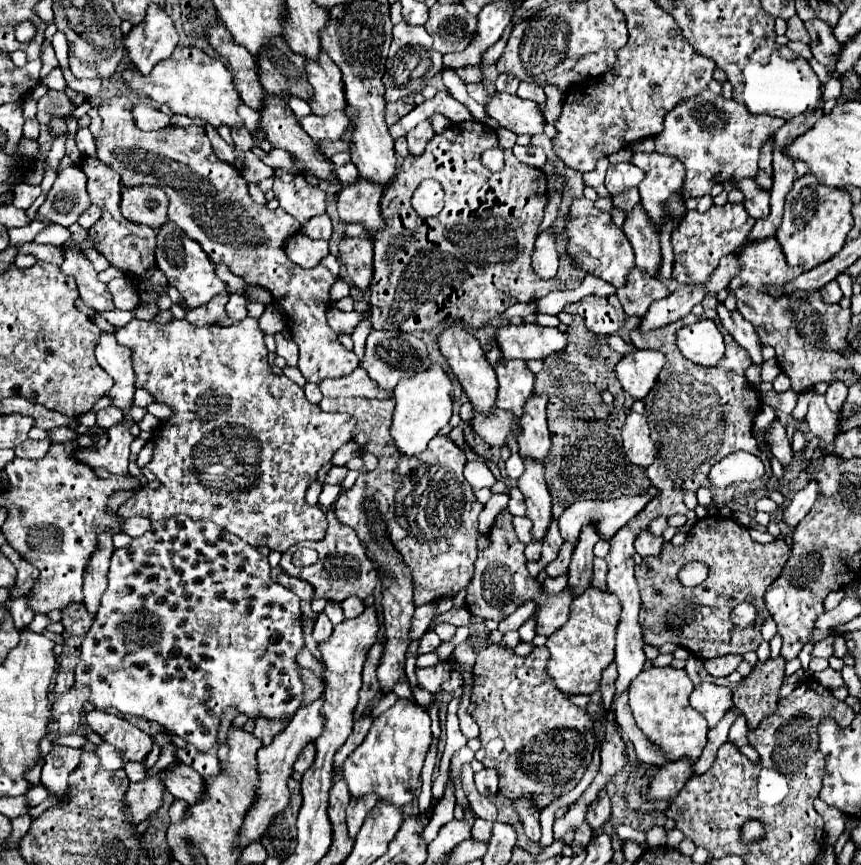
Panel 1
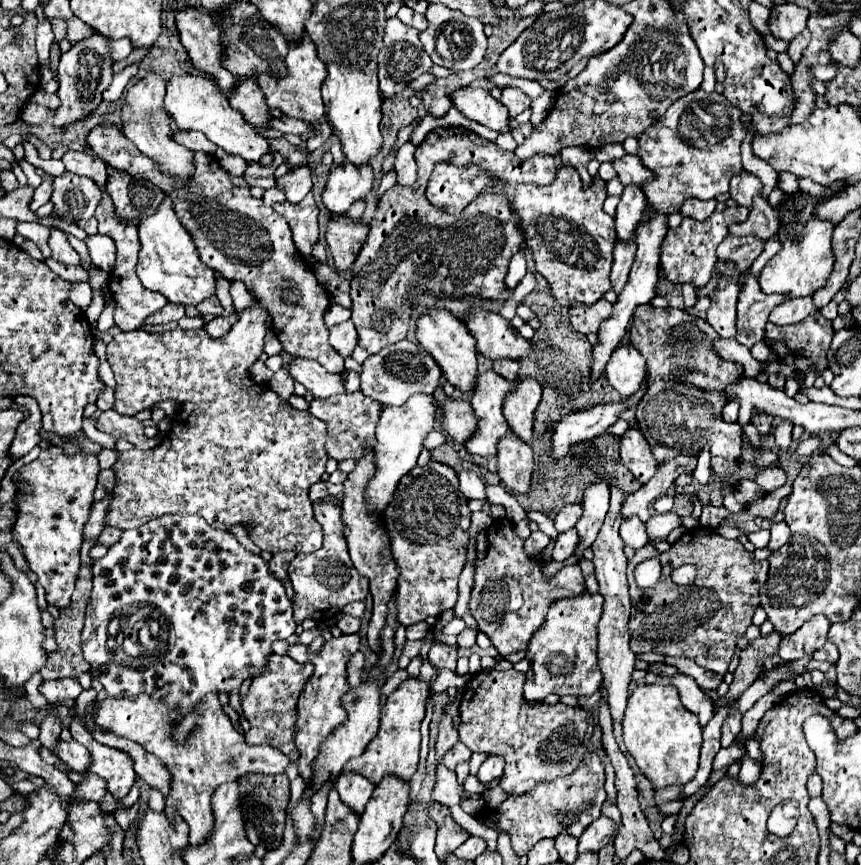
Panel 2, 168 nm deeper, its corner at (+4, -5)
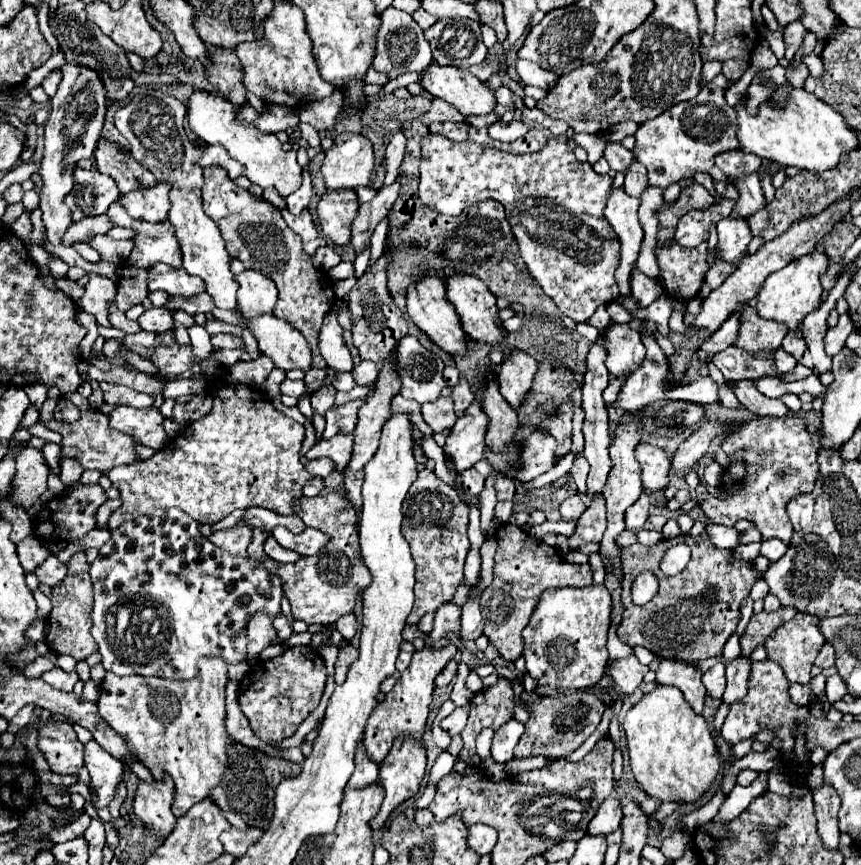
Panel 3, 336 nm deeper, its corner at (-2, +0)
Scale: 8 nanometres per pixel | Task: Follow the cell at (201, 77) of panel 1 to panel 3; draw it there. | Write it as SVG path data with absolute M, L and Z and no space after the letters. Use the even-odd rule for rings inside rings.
M193 91L187 101L187 119L191 131L209 143L223 145L233 159L237 159L241 165L245 165L245 177L249 177L251 183L265 187L275 187L279 195L287 197L301 185L301 165L297 163L297 153L283 151L283 145L277 137L267 137L265 133L259 133L257 129L251 129L247 123L237 119L237 105L231 105L229 99L225 99L219 93L209 91Z

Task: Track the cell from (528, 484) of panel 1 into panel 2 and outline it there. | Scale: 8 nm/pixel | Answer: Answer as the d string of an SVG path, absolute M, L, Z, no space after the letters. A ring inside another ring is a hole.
M507 430L497 442L497 474L513 492L525 494L529 492L533 470L535 462L531 446Z

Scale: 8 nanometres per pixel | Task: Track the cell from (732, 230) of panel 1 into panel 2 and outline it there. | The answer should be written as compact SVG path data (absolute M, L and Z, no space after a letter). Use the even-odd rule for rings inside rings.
M735 206L735 208L725 208L723 212L713 212L709 218L705 220L695 220L695 218L683 218L679 228L669 228L663 246L661 246L661 264L665 268L665 276L671 284L683 284L683 282L693 282L695 288L703 288L707 286L707 282L711 280L711 272L715 268L717 262L717 246L721 244L721 240L729 234L727 226L731 222L743 222L747 216L747 208L743 206Z

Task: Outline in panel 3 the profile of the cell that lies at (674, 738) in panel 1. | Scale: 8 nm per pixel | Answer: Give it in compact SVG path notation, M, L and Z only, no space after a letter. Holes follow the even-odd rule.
M657 685L627 711L623 723L631 769L639 785L661 801L699 801L719 773L719 757L707 721L687 707L677 687Z

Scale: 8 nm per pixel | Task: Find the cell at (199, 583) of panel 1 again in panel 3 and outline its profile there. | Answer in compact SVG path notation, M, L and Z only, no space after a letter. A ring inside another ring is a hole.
M177 507L171 509L159 509L153 515L143 515L137 517L133 521L123 523L123 527L111 531L113 539L107 541L101 549L97 559L91 563L91 581L93 581L93 595L95 595L95 605L93 605L93 627L91 627L91 635L95 639L95 643L99 645L99 653L103 657L103 667L109 673L115 673L119 677L123 675L141 675L141 677L165 677L165 679L195 679L197 671L197 661L201 657L221 657L227 665L237 665L247 661L247 621L251 617L255 617L259 611L267 611L267 615L271 619L275 619L281 613L281 599L283 599L283 581L267 571L267 567L263 567L263 563L247 557L235 557L229 555L227 551L223 551L221 547L215 547L207 537L201 535L201 525L197 523L197 519L191 519L191 515L187 515L185 511L179 511ZM115 615L115 625L109 625L107 617Z

